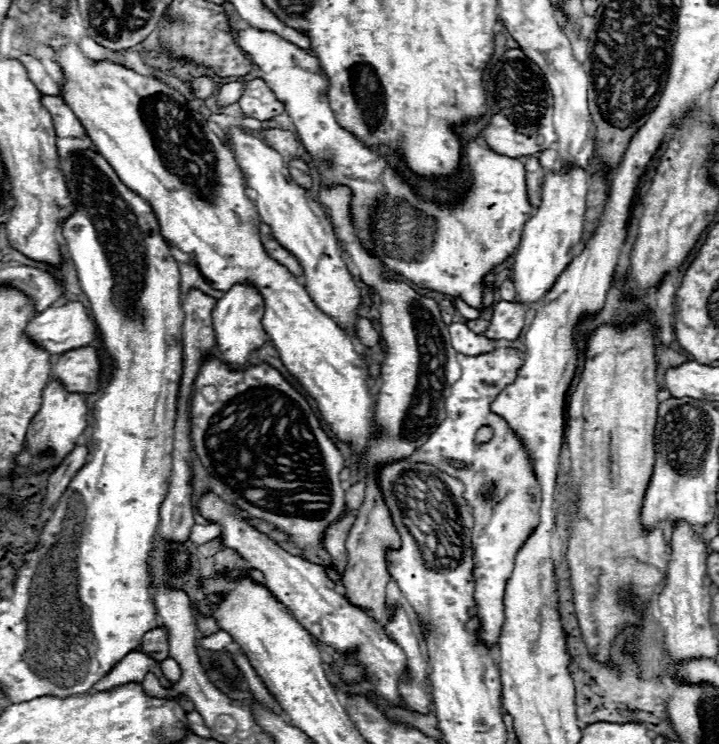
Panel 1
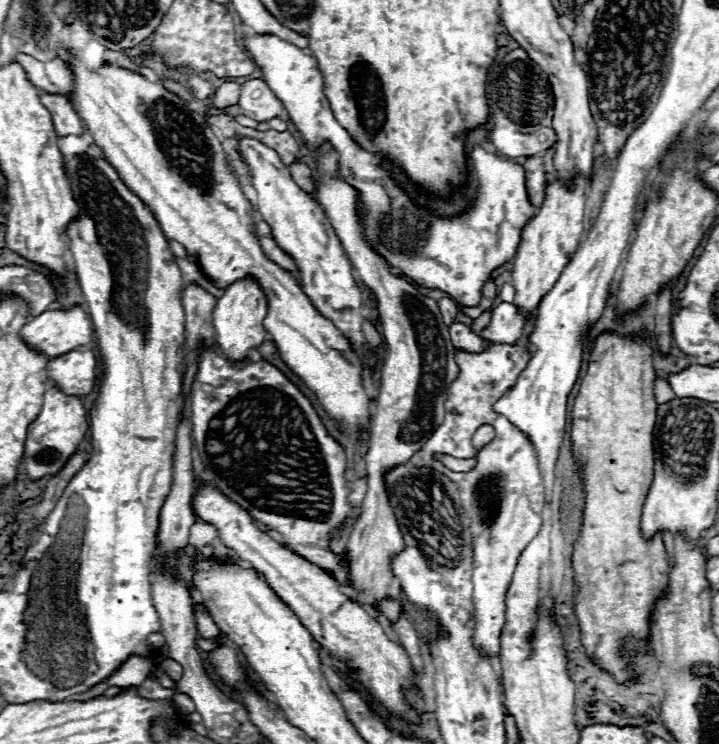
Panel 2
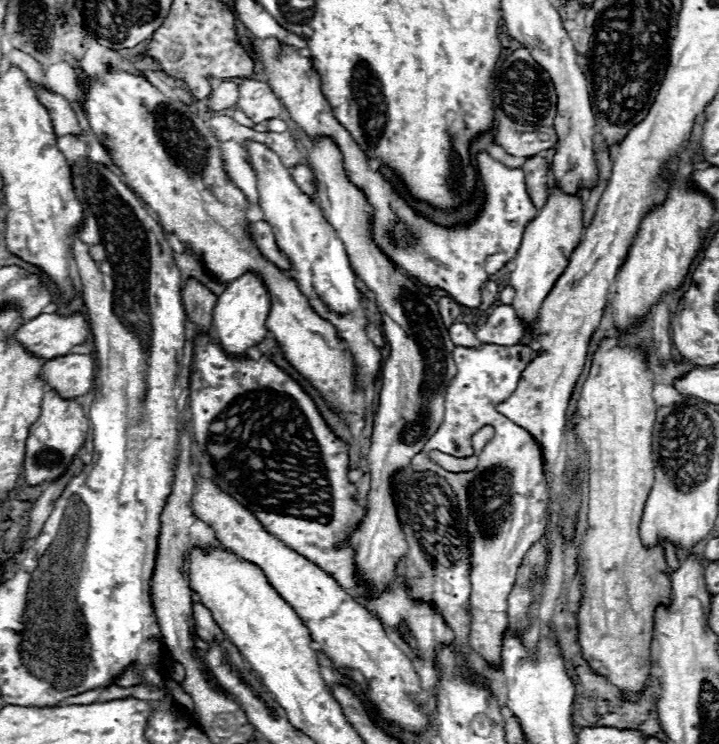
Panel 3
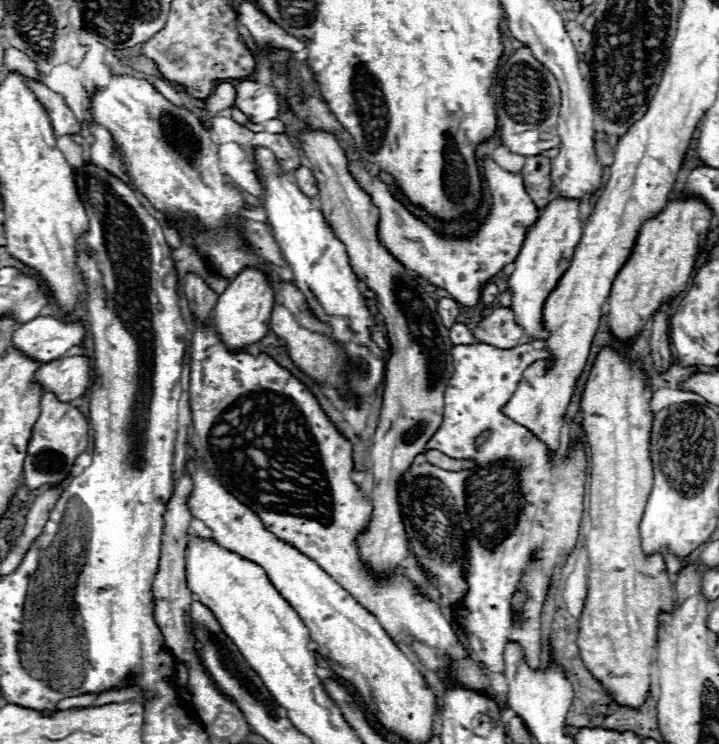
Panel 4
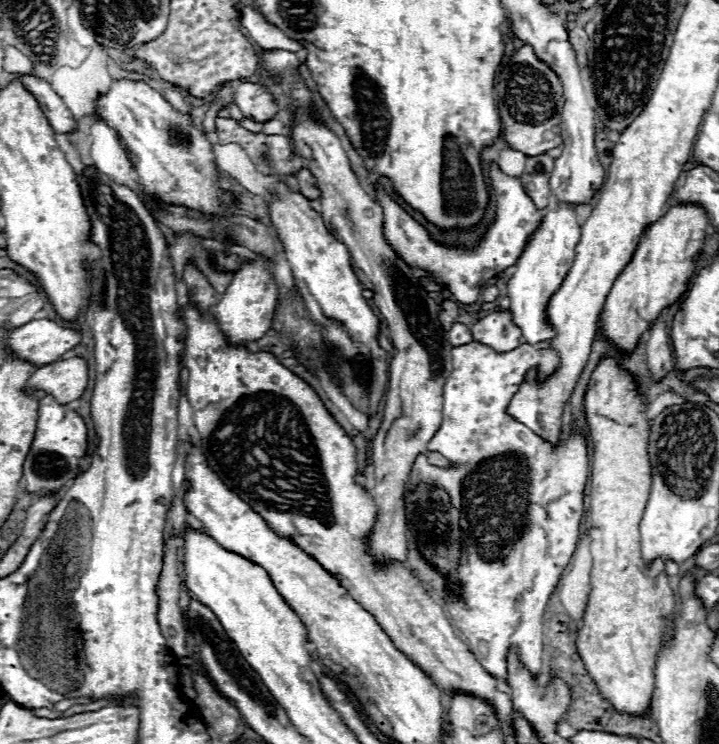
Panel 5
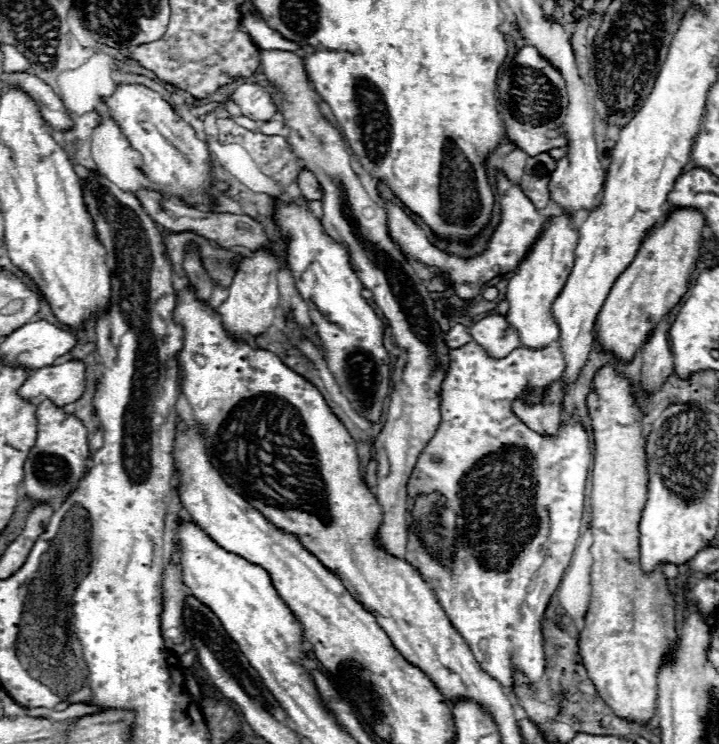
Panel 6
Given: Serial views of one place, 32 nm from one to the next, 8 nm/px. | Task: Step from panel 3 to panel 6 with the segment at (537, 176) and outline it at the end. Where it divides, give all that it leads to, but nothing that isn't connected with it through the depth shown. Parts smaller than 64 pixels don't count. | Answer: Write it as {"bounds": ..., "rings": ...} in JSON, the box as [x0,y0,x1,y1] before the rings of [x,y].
{"bounds":[520,152,556,208],"rings":[[[546,152],[538,156],[528,156],[526,160],[526,168],[524,168],[524,176],[520,184],[524,194],[532,200],[536,208],[546,208],[550,202],[548,182],[554,168],[556,168],[556,160],[548,156]]]}

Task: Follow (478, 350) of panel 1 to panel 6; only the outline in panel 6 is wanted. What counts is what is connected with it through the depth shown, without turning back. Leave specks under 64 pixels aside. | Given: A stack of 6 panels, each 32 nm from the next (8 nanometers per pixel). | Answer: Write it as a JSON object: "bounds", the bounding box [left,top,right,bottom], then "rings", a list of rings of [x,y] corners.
{"bounds":[446,324,472,348],"rings":[[[456,324],[446,332],[446,344],[450,348],[460,348],[468,342],[472,342],[472,336],[470,336],[470,330],[464,324]]]}

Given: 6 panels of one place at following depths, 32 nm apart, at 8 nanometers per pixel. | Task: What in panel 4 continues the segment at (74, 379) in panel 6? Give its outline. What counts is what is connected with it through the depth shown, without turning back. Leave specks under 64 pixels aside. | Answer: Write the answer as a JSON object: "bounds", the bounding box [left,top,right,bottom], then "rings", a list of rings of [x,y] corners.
{"bounds":[36,356,90,402],"rings":[[[66,356],[42,364],[36,372],[36,382],[40,382],[44,390],[54,392],[62,402],[70,402],[88,392],[90,372],[88,356]]]}

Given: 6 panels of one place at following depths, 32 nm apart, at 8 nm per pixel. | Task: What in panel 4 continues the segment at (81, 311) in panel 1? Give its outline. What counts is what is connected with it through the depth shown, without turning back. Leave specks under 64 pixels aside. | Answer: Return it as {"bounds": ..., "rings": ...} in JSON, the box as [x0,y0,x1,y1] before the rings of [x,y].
{"bounds":[12,316,84,362],"rings":[[[38,316],[22,324],[12,342],[30,358],[38,362],[52,362],[64,356],[72,346],[82,344],[84,324],[80,320],[62,320],[54,316]]]}

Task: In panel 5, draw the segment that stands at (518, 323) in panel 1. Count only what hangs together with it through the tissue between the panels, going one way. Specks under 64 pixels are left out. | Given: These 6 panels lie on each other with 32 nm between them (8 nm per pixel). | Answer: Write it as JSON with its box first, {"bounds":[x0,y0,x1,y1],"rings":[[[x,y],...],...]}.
{"bounds":[472,310,522,352],"rings":[[[496,310],[478,320],[472,328],[472,336],[476,342],[486,344],[498,352],[508,352],[522,344],[522,330],[514,326],[510,310]]]}

